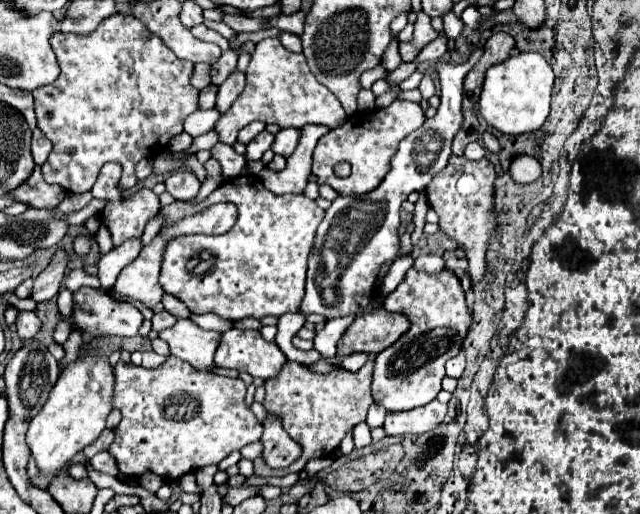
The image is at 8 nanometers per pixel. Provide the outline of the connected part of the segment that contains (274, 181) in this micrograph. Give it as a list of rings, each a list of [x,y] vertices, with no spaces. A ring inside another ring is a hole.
[[[307,125],[301,127],[301,137],[299,145],[293,151],[291,159],[287,159],[287,167],[283,171],[271,171],[263,169],[259,173],[263,185],[273,191],[273,193],[293,193],[293,195],[303,195],[309,175],[311,175],[311,163],[313,163],[313,149],[319,141],[321,135],[325,135],[329,127],[323,125]]]

